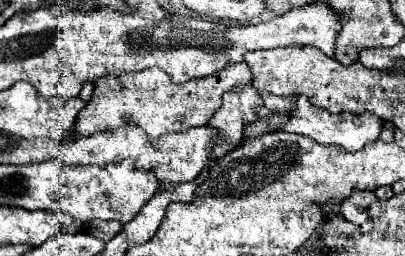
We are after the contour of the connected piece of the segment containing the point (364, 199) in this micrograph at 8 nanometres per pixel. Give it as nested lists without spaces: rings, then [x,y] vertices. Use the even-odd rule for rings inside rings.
[[[354,191],[348,199],[342,201],[340,215],[344,215],[344,219],[352,221],[358,229],[368,229],[370,223],[366,223],[364,219],[368,219],[368,209],[370,209],[370,203],[374,203],[374,201],[376,201],[374,193]]]

